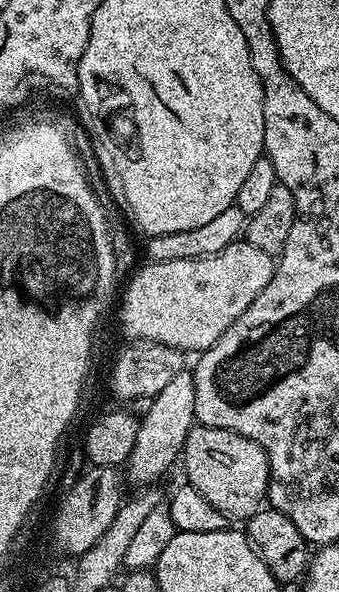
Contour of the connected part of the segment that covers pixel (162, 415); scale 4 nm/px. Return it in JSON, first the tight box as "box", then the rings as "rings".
{"box":[127,369,195,485],"rings":[[[186,369],[175,373],[169,384],[159,393],[153,396],[151,409],[140,416],[135,435],[135,449],[131,449],[131,455],[127,464],[127,479],[133,485],[153,485],[158,482],[157,478],[165,474],[169,466],[175,464],[181,458],[181,452],[185,449],[187,433],[195,425],[195,381],[192,370]]]}

